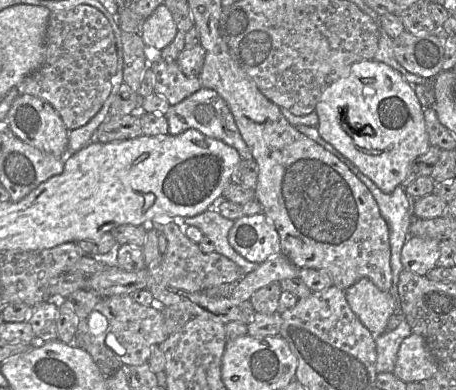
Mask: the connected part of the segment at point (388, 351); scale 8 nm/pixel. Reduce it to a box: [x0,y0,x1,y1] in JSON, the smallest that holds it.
[374,319,411,373]

